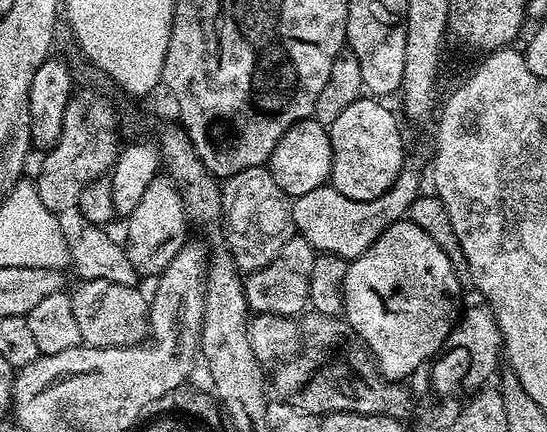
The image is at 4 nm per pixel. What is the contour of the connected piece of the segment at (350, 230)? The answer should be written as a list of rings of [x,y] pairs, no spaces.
[[[407,164],[402,167],[395,184],[375,200],[357,201],[343,196],[331,184],[315,188],[304,196],[292,199],[290,210],[294,231],[320,253],[339,255],[353,261],[367,250],[395,222],[402,221],[411,204],[420,197],[421,176],[417,169]]]

